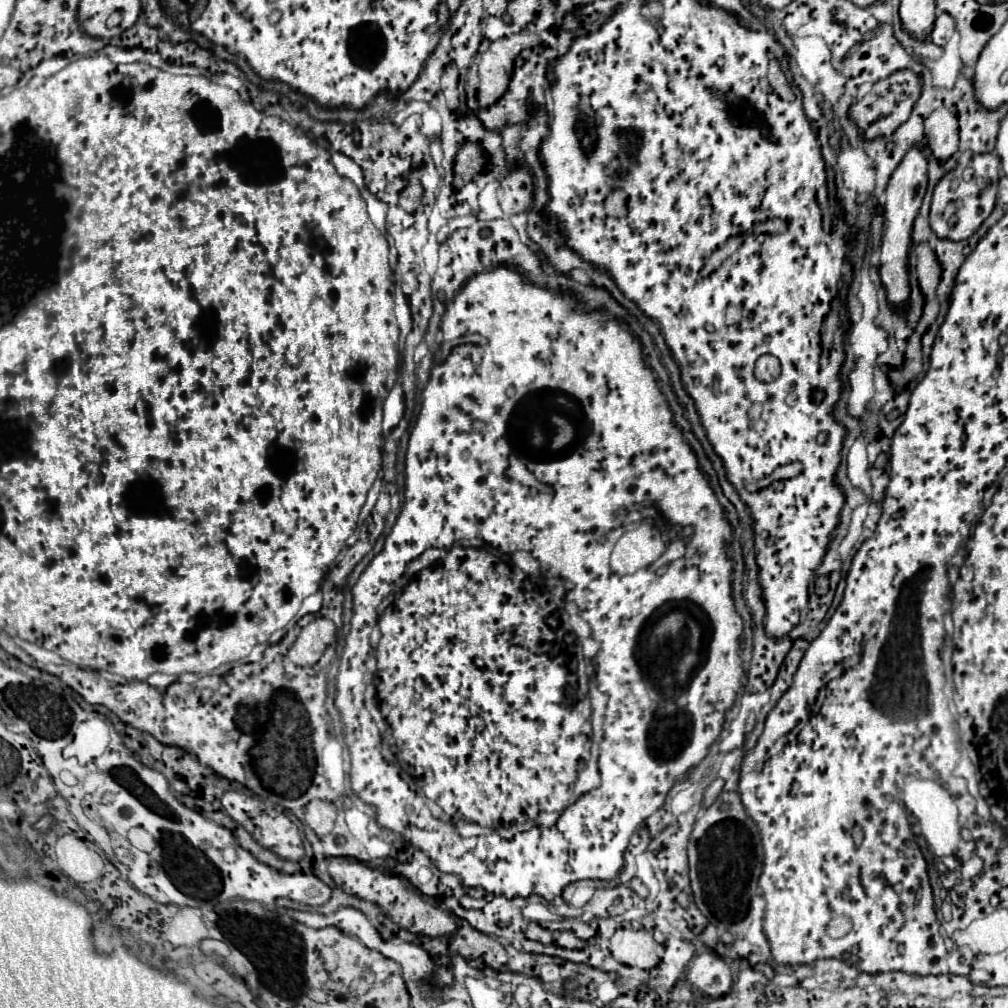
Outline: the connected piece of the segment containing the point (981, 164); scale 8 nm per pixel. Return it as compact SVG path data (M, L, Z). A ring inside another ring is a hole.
M981 153L961 159L955 169L945 173L933 191L931 203L931 229L939 239L963 241L969 239L981 223L991 215L997 203L999 179L1001 179L1001 161L995 153Z

